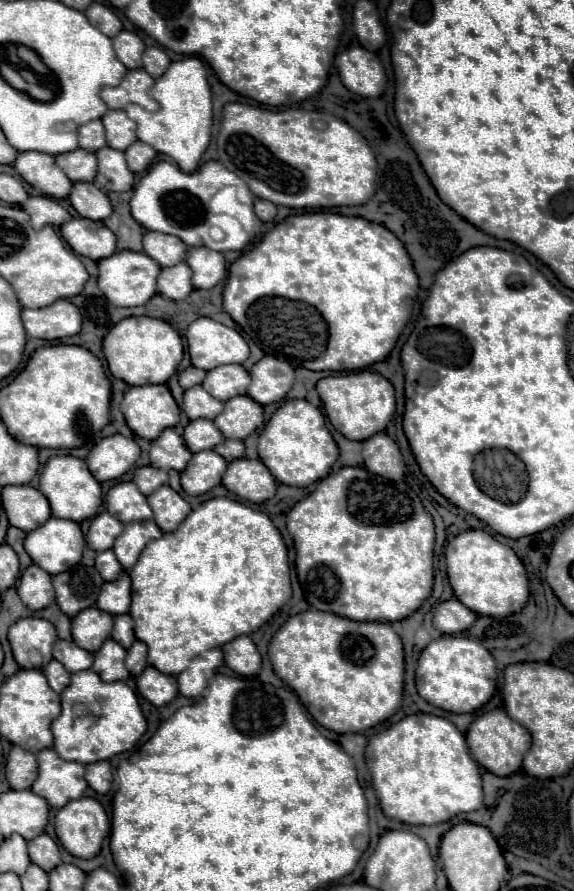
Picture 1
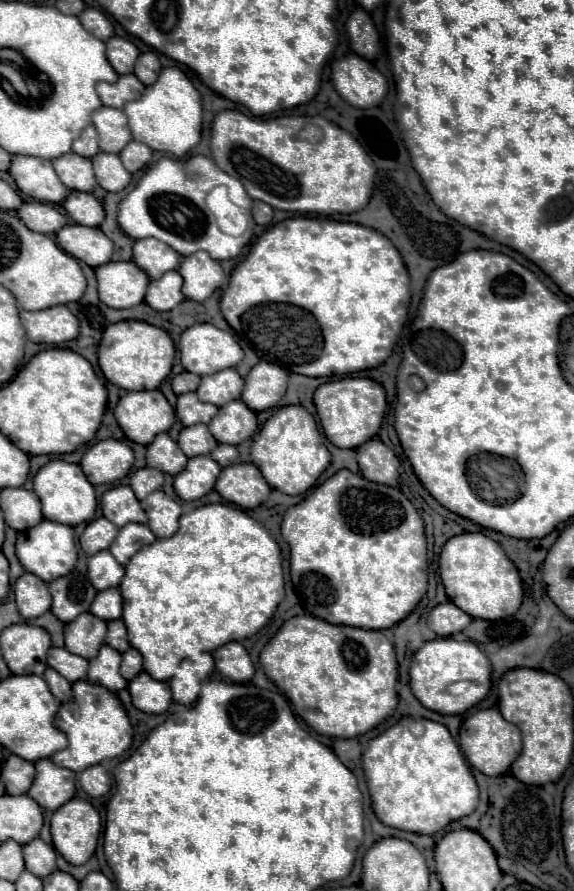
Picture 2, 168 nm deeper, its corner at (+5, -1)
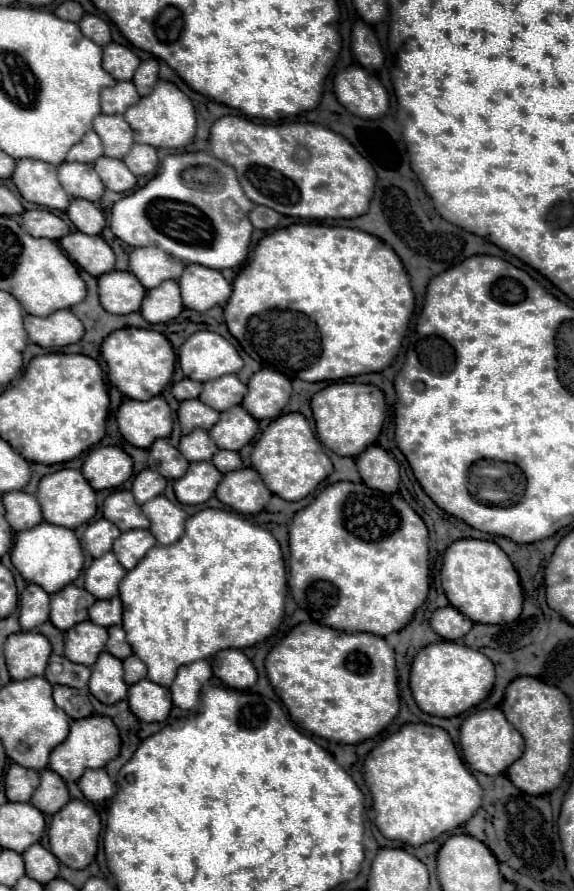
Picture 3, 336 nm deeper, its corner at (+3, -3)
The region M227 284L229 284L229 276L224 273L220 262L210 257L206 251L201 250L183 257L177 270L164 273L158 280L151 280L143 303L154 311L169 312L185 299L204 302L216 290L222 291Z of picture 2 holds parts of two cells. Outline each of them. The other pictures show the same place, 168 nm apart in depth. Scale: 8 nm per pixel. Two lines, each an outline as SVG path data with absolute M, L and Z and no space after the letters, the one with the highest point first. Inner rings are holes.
M204 250L183 257L177 270L183 279L182 294L190 301L204 302L229 284L220 262Z
M178 270L164 273L158 280L150 281L143 303L154 311L169 312L185 300L182 284L183 279Z

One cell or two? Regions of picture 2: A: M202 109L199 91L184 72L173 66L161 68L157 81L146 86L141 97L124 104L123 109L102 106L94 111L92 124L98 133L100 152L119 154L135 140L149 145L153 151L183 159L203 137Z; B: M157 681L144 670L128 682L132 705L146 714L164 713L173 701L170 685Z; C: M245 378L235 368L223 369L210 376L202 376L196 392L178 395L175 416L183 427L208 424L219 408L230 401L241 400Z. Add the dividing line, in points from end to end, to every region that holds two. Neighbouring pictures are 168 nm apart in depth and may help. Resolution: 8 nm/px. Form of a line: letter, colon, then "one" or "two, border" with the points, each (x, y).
A: two, border (123, 109), (127, 119), (127, 126), (133, 139)
B: one
C: two, border (196, 392), (196, 395), (201, 400), (219, 407)

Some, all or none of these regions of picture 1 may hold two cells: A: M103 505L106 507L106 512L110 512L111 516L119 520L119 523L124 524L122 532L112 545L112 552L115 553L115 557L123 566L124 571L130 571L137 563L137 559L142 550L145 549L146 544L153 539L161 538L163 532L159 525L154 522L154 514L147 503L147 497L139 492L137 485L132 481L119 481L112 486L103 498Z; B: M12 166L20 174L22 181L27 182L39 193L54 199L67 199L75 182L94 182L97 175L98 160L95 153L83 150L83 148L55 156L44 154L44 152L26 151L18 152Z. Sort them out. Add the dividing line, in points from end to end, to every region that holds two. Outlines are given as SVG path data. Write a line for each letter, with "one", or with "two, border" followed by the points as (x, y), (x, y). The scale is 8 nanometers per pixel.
A: two, border (153, 519), (130, 521), (124, 525)
B: two, border (54, 156), (54, 162), (73, 183)

